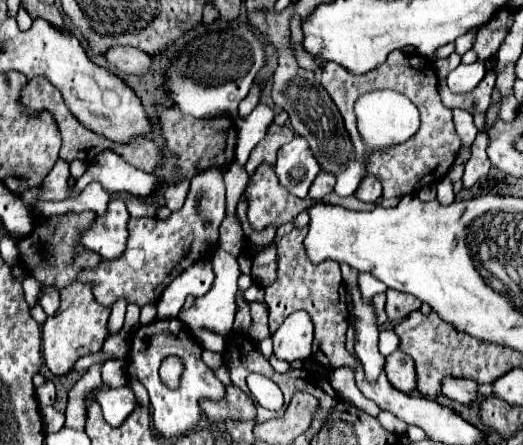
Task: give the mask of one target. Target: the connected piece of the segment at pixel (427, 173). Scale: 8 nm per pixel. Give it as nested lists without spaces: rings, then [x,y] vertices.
[[[396,50],[388,56],[384,64],[380,64],[372,72],[366,72],[364,76],[352,76],[350,72],[344,72],[344,68],[340,68],[338,64],[326,64],[322,68],[322,86],[326,88],[326,92],[338,106],[344,118],[344,126],[350,134],[350,140],[358,142],[358,148],[354,148],[356,156],[364,154],[364,144],[360,144],[360,134],[356,132],[356,116],[354,116],[354,102],[362,94],[380,90],[380,88],[392,88],[408,96],[420,110],[420,116],[422,116],[420,132],[416,132],[416,136],[412,136],[408,144],[400,144],[400,148],[390,148],[388,152],[374,152],[372,160],[368,160],[368,174],[376,174],[376,178],[382,182],[384,198],[402,198],[406,194],[414,194],[418,188],[430,186],[446,176],[446,172],[450,170],[460,150],[460,136],[454,130],[452,112],[442,104],[438,96],[438,78],[432,66],[430,70],[426,68],[418,70],[410,64],[410,58],[404,52]]]

